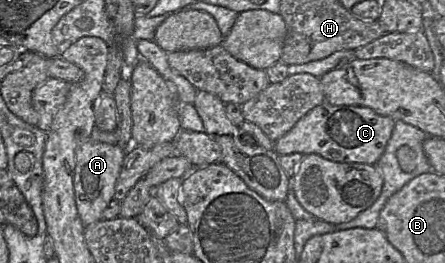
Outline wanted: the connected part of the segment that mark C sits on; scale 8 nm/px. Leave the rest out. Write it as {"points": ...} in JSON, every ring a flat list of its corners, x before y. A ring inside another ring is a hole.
{"points":[[324,100,323,103,314,107,304,115,285,135,274,142,274,150,279,155,289,155,293,153,318,154,334,162,345,163,366,163,376,164,383,154,386,144,392,134,394,119,377,114,368,107,332,105]]}

